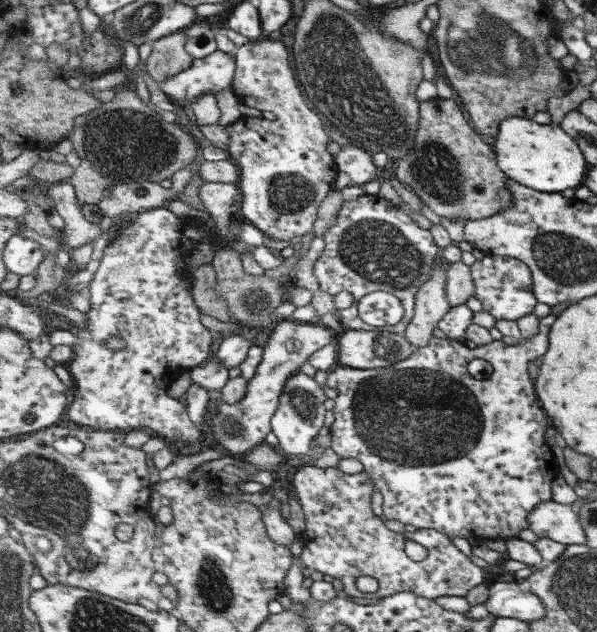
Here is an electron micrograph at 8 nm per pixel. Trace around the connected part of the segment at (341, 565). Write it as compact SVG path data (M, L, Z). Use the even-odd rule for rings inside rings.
M302 465L293 476L291 488L294 490L299 504L302 506L306 520L303 537L305 546L301 560L307 568L328 574L343 583L343 591L351 597L386 598L402 592L414 592L424 598L437 599L443 596L465 597L472 589L480 587L484 582L484 570L476 566L469 556L462 554L452 543L449 535L434 529L417 529L413 532L393 532L386 526L383 516L372 512L372 494L377 488L372 475L365 470L358 474L344 472L341 468L318 468L315 465ZM413 540L423 545L428 554L425 559L414 562L404 552L404 544ZM360 576L371 576L379 583L379 590L373 594L364 594L356 588L356 580Z

